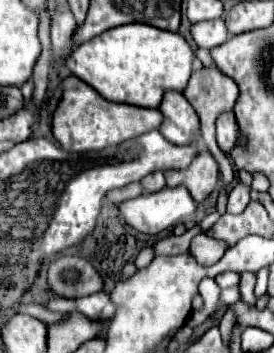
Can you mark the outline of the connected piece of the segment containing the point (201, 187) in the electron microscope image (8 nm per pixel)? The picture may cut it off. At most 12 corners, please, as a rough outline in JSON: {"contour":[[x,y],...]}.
{"contour":[[204,148],[186,170],[166,170],[166,186],[186,186],[202,202],[218,184]]}

